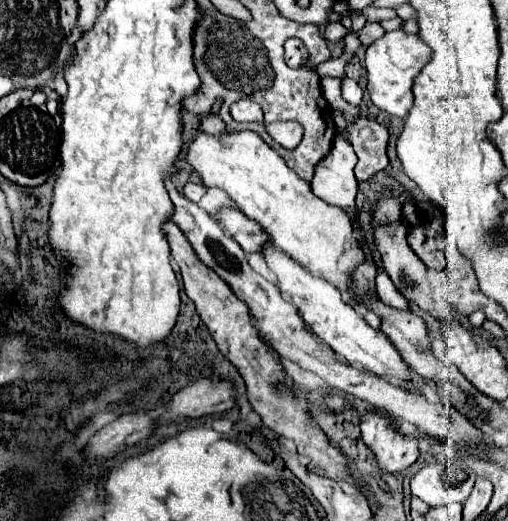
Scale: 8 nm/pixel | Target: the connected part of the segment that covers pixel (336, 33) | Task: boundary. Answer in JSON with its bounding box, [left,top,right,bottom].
[324,21,348,41]

